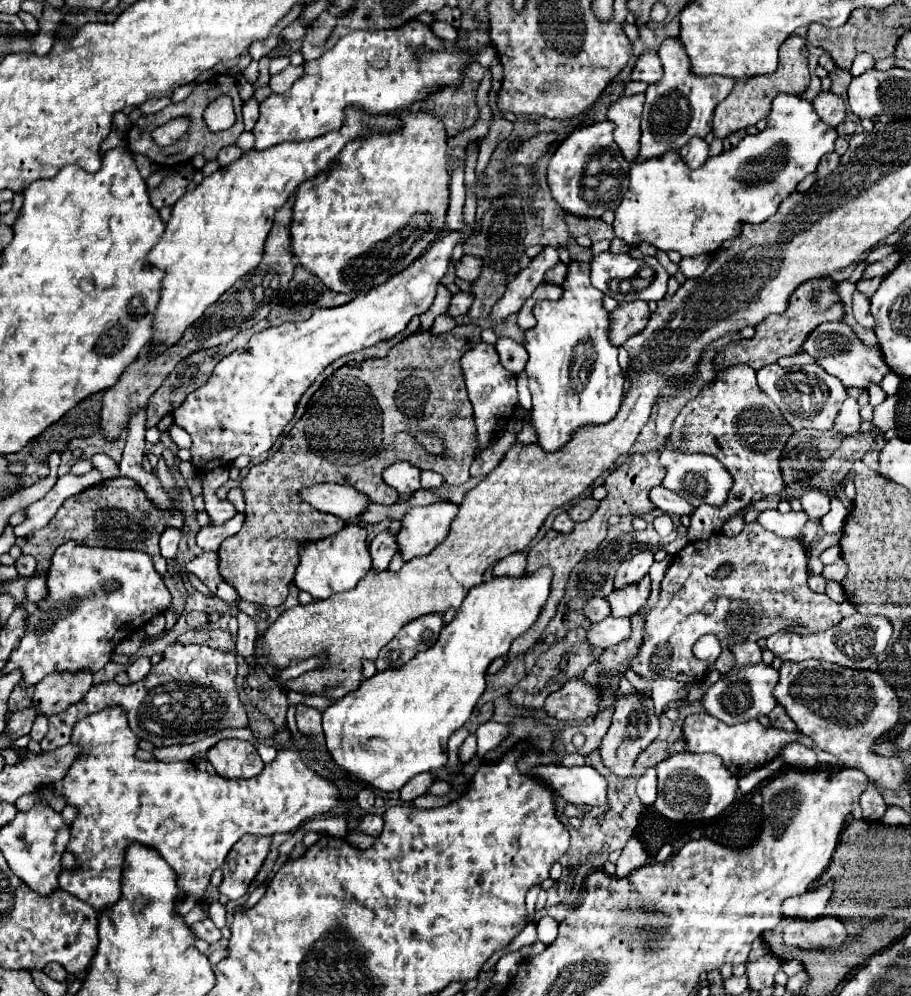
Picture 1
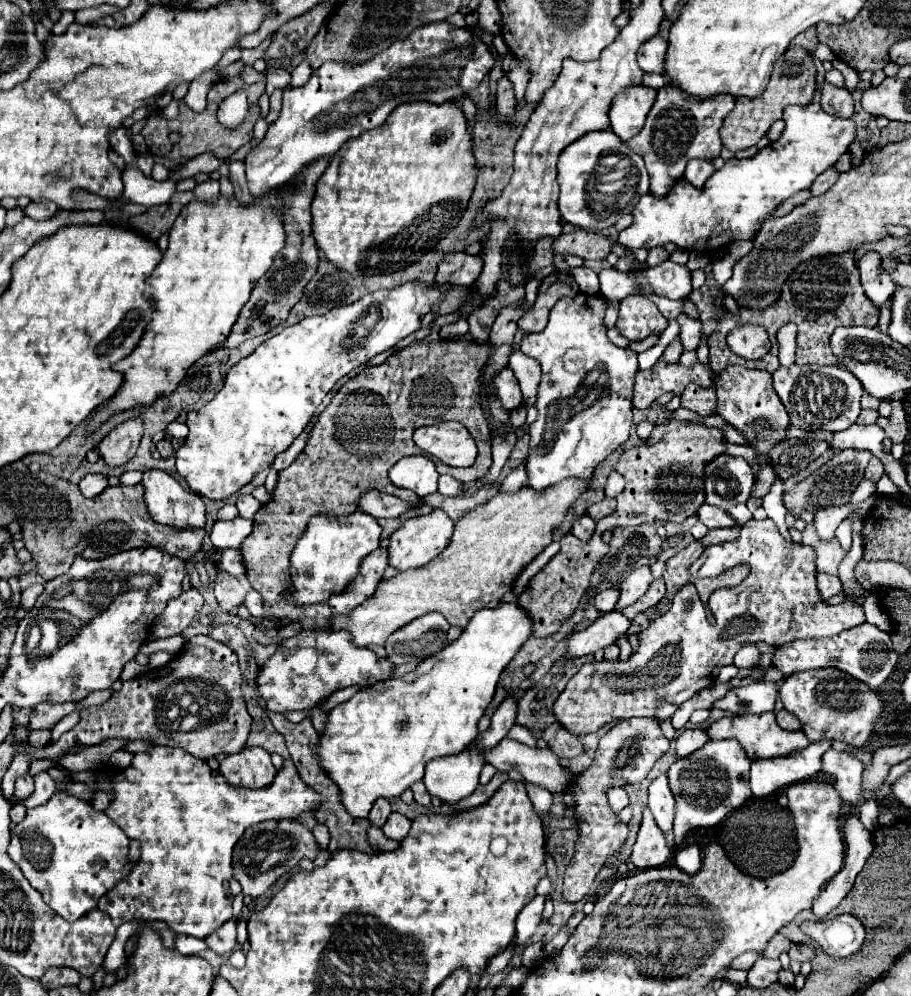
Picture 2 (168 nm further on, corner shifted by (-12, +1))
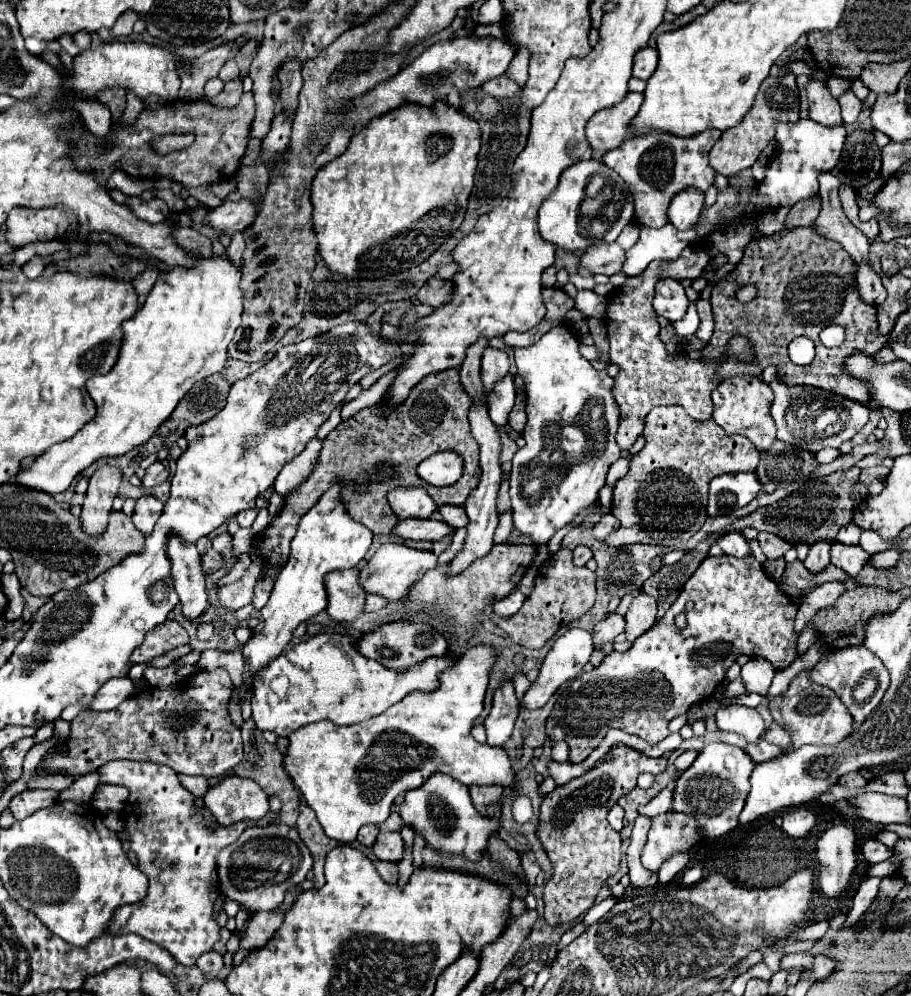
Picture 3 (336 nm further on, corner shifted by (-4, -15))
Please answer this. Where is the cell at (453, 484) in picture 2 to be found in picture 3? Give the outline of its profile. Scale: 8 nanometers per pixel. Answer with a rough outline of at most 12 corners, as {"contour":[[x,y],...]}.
{"contour":[[442,506],[444,522],[456,528],[468,526],[468,516],[464,508]]}

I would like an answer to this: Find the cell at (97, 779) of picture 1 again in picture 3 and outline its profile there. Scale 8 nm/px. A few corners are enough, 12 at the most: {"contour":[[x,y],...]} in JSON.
{"contour":[[116,760],[130,850],[148,896],[120,906],[138,934],[192,966],[220,938],[216,854],[248,826],[218,826],[172,768]]}

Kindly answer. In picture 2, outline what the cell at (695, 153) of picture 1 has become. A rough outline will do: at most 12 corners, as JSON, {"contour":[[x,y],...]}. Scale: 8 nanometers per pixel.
{"contour":[[690,160],[684,178],[700,188],[712,176],[710,160]]}

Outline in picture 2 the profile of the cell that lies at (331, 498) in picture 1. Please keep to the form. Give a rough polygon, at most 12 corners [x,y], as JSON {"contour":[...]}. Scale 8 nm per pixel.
{"contour":[[376,492],[360,496],[358,510],[376,520],[398,518],[408,502]]}

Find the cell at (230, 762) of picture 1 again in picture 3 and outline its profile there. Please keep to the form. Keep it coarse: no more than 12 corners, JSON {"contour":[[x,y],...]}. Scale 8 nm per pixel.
{"contour":[[228,776],[204,796],[218,824],[260,820],[268,814],[264,790]]}

